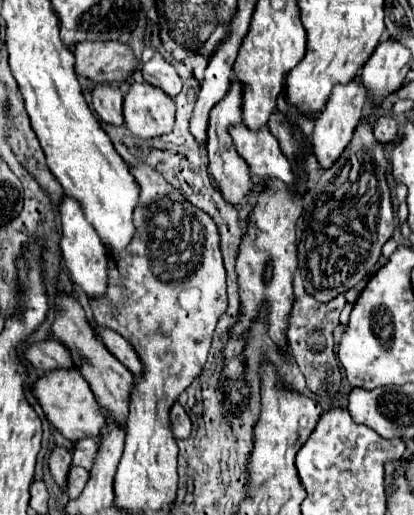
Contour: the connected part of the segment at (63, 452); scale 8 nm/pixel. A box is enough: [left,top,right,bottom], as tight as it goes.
[48,446,72,492]

